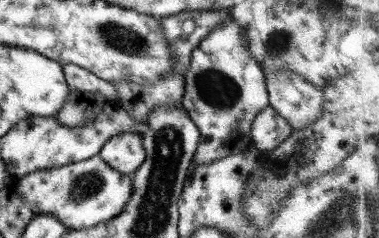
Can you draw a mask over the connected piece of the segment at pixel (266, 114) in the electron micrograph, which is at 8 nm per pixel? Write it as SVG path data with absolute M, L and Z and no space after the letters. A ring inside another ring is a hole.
M268 106L252 121L252 146L260 152L275 150L291 136L293 131L290 123Z

